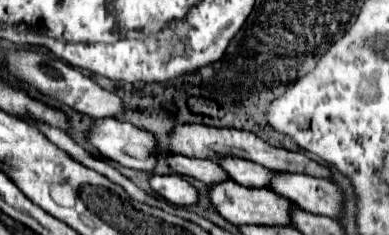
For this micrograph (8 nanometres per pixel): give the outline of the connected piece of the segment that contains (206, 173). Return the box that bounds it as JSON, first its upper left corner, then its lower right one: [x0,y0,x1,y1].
[166,154,230,186]

